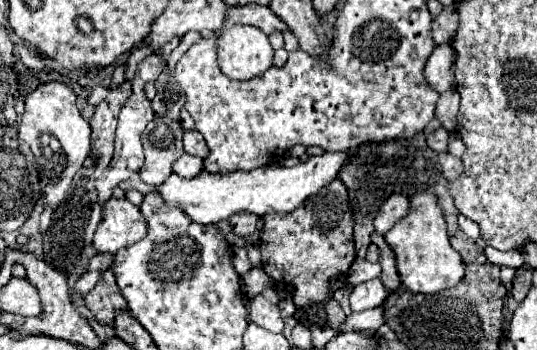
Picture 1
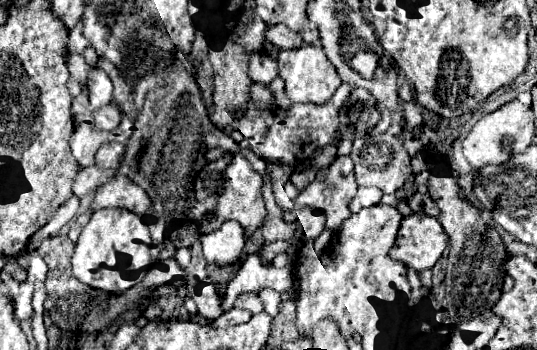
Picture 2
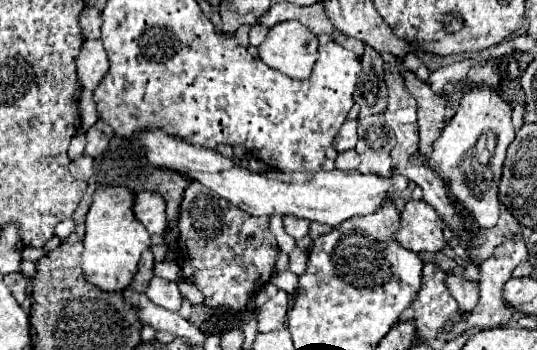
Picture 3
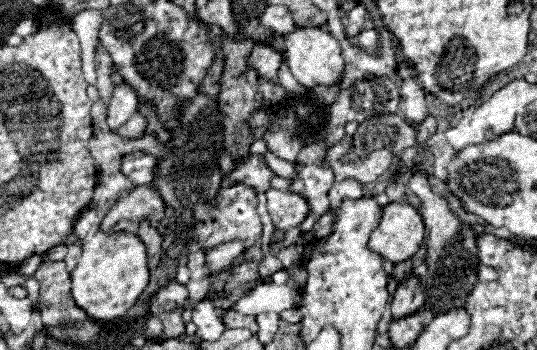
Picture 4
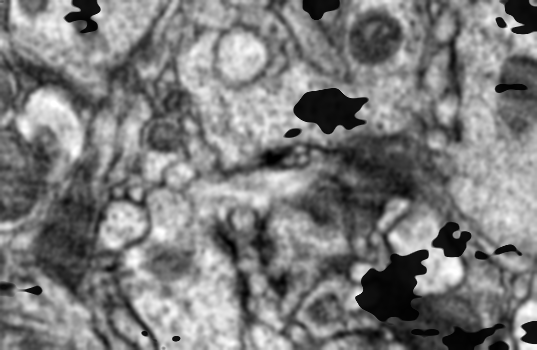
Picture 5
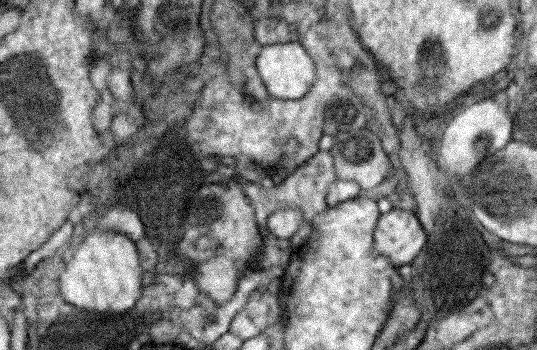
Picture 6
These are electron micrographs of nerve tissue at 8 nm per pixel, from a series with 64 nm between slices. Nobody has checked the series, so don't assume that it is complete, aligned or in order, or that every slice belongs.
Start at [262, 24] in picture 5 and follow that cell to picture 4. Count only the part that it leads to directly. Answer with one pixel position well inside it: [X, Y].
[264, 62]

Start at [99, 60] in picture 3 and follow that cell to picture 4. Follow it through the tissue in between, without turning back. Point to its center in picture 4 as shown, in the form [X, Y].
[124, 104]

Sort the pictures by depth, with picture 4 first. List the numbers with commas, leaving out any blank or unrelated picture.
4, 2, 6, 5, 1, 3

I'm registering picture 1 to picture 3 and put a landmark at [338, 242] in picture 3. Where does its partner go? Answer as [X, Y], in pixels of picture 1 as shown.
[198, 242]

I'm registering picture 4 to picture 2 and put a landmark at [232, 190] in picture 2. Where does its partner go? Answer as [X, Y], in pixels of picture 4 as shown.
[227, 210]

